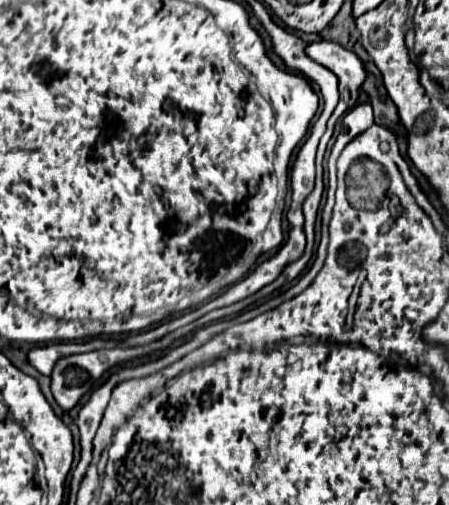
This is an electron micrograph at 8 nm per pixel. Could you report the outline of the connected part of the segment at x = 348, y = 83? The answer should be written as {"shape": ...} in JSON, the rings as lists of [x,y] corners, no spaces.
{"shape":[[[314,42],[310,46],[306,46],[306,56],[312,58],[314,62],[318,62],[320,66],[328,68],[330,72],[336,74],[338,78],[338,90],[340,90],[340,102],[334,110],[334,114],[328,120],[328,134],[334,130],[336,120],[350,108],[356,106],[358,102],[358,90],[366,78],[366,70],[364,64],[360,62],[360,58],[342,48],[336,42]]]}

